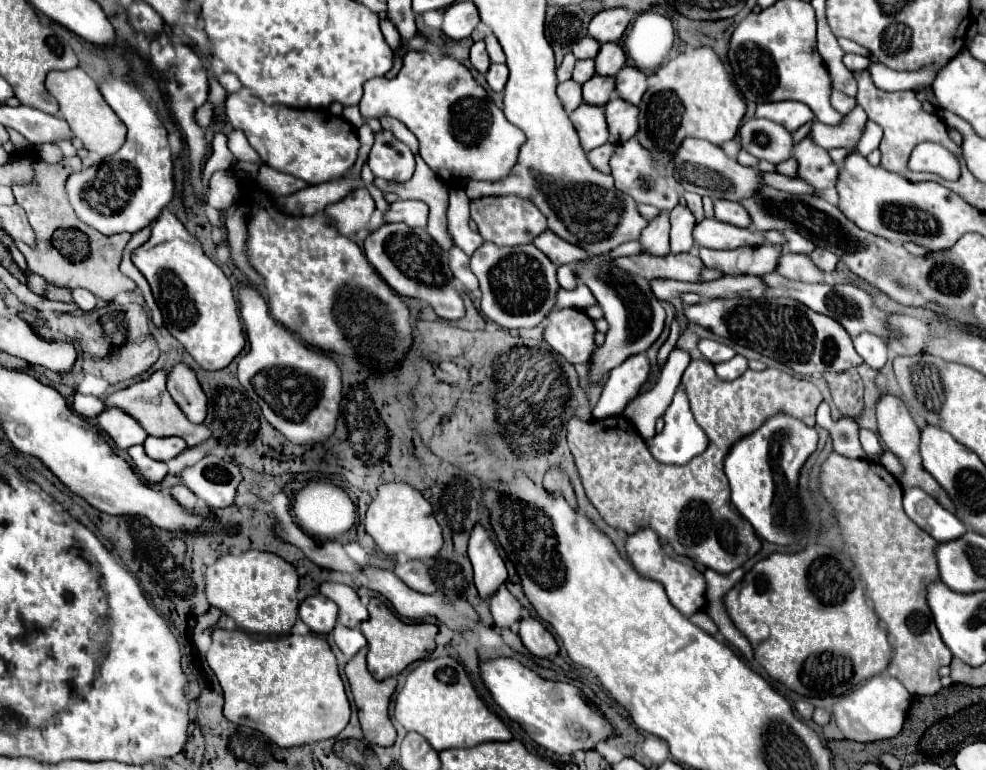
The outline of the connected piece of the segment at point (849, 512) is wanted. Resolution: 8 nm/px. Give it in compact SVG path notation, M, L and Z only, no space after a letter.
M830 453L820 467L818 485L834 511L844 547L858 567L874 611L884 623L894 647L888 673L898 677L912 695L938 693L942 689L938 669L952 661L952 653L938 637L930 609L924 603L926 583L938 579L934 561L934 545L938 543L906 517L898 479L870 459L850 459Z

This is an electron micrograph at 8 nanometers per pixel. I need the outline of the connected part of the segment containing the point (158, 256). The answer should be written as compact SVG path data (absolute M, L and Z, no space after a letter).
M164 209L150 227L150 239L134 249L132 263L150 283L164 317L164 327L186 347L202 369L224 369L246 343L230 281L222 269L204 255L200 241L190 235L168 209Z

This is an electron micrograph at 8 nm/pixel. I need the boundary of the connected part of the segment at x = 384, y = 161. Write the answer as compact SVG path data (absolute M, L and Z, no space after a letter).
M378 131L374 133L368 167L372 169L374 177L388 181L408 181L414 173L414 155L410 147L398 141L390 131Z

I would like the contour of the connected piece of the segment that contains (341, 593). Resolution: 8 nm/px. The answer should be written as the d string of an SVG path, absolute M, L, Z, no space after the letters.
M322 583L320 593L338 605L338 621L344 627L358 627L362 621L368 619L368 611L352 587L340 583Z

